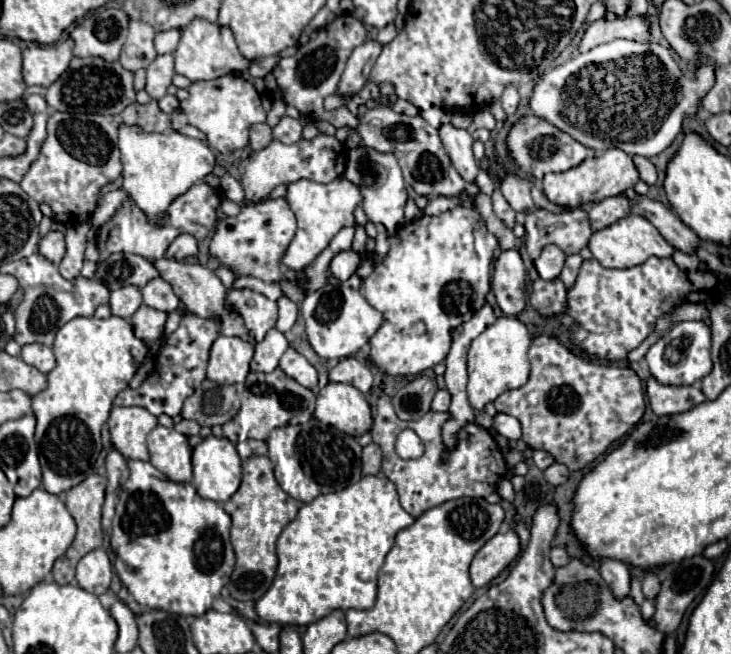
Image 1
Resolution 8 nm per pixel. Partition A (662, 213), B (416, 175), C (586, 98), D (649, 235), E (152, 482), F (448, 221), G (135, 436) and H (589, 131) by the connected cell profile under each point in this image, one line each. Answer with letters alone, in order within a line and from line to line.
A
B
C H
D
E
F
G

